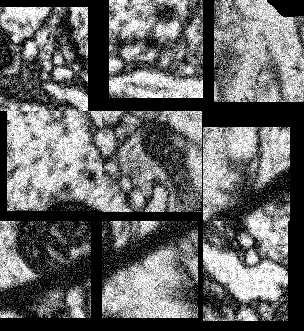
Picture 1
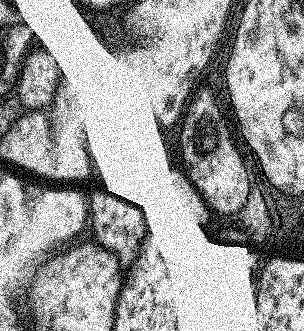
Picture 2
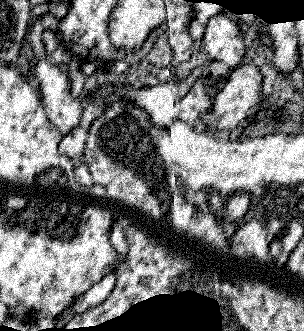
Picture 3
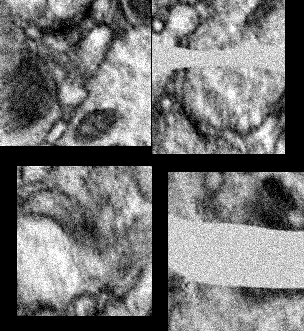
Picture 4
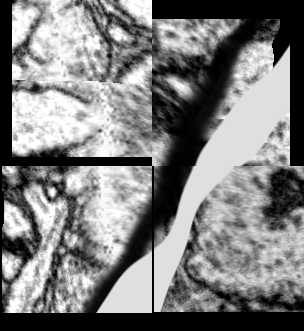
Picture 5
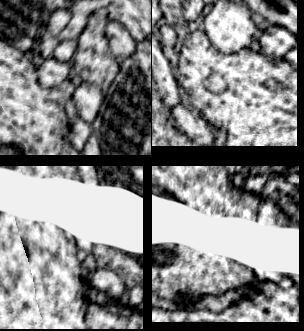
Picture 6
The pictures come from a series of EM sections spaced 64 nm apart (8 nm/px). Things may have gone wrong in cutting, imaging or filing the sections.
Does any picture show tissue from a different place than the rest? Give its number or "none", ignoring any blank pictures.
2

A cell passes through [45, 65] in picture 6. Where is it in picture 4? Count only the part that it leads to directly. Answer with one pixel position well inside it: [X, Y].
[94, 44]

